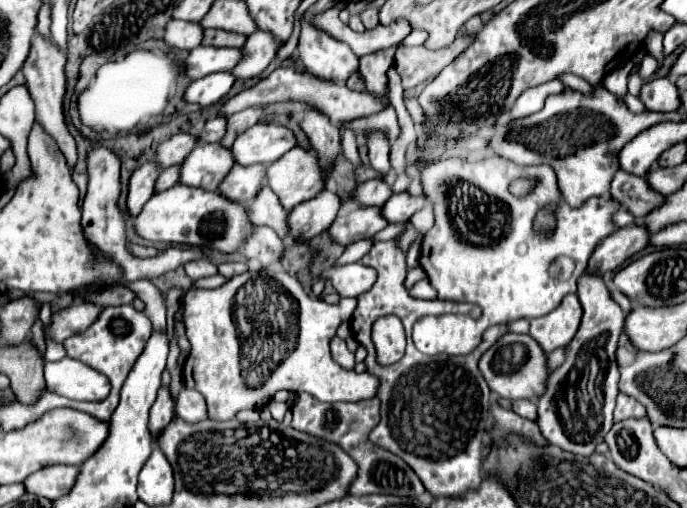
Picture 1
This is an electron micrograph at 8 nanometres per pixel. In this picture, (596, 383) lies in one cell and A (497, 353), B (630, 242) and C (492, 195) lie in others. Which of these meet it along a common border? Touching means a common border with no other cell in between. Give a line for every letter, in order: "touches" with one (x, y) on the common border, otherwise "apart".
A: touches (543, 388)
B: touches (595, 275)
C: touches (576, 282)

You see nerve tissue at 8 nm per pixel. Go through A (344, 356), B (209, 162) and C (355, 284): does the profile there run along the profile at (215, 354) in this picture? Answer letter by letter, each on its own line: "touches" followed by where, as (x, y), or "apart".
A: touches (334, 359)
B: apart
C: touches (348, 297)

